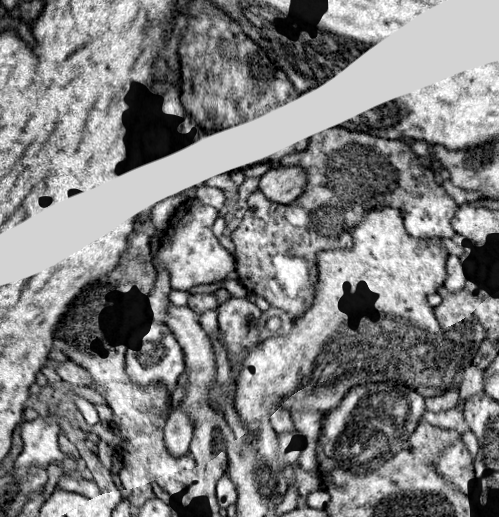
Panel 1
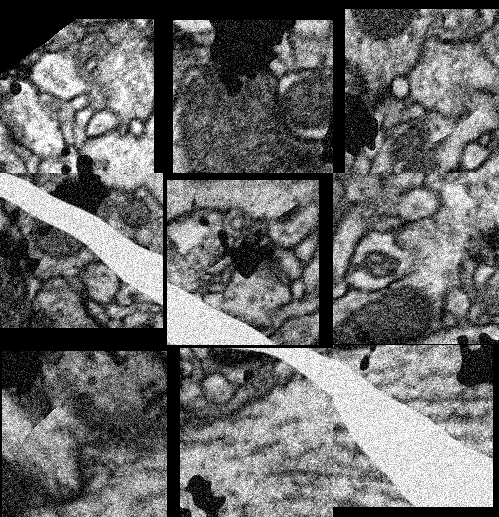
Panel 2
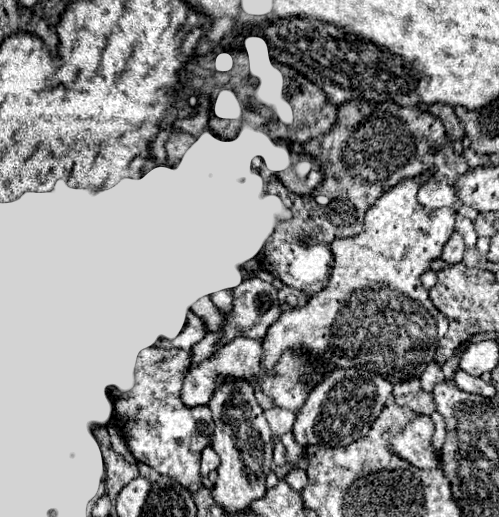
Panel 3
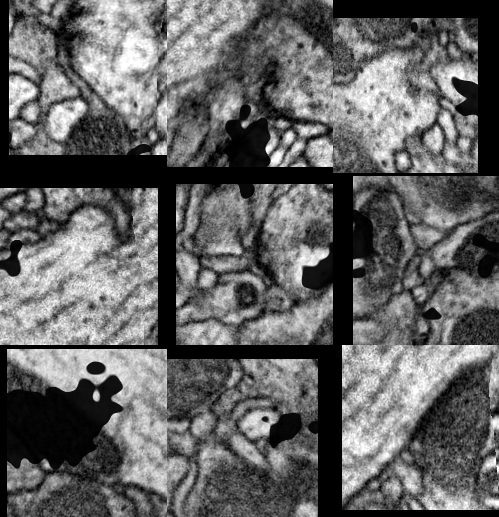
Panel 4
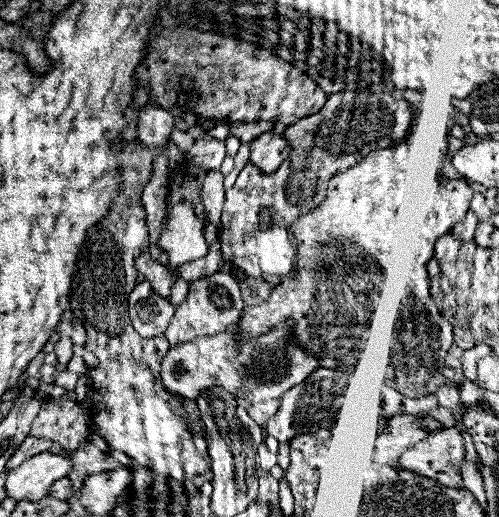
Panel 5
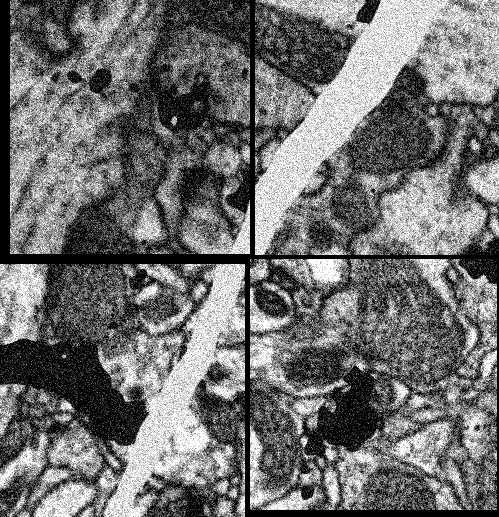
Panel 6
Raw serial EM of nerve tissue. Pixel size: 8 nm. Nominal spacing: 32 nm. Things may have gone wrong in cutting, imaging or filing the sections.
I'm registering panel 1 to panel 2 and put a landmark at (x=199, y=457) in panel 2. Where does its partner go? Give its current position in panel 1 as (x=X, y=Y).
(x=118, y=68)

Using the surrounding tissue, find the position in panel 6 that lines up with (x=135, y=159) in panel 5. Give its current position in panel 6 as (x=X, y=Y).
(x=148, y=153)

